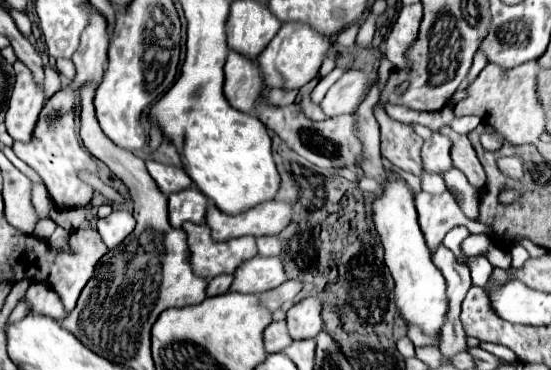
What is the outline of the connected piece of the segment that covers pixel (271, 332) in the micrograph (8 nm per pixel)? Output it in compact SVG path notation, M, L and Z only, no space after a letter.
M273 321L265 329L263 337L265 337L265 351L267 353L279 353L279 351L283 351L285 347L289 347L293 343L293 339L287 333L285 321Z

